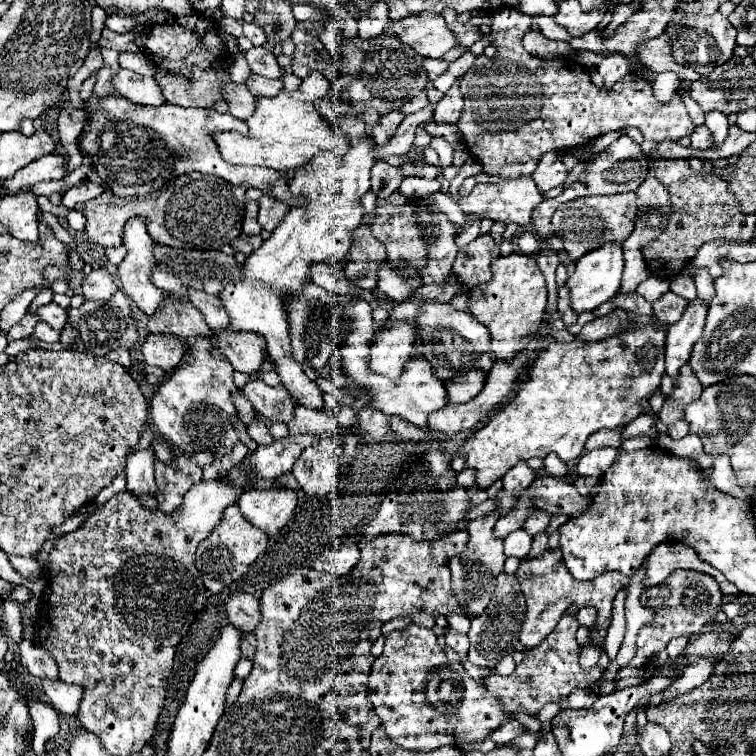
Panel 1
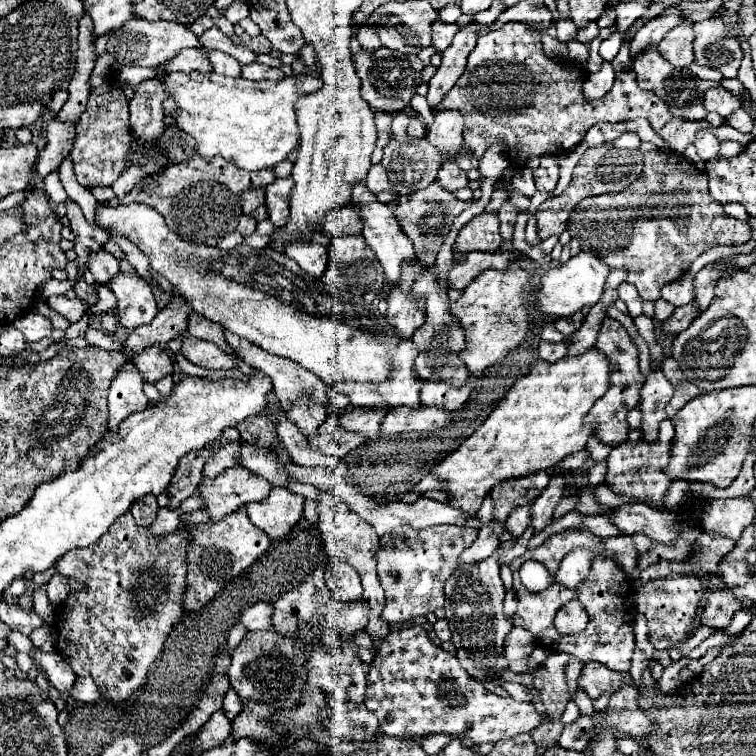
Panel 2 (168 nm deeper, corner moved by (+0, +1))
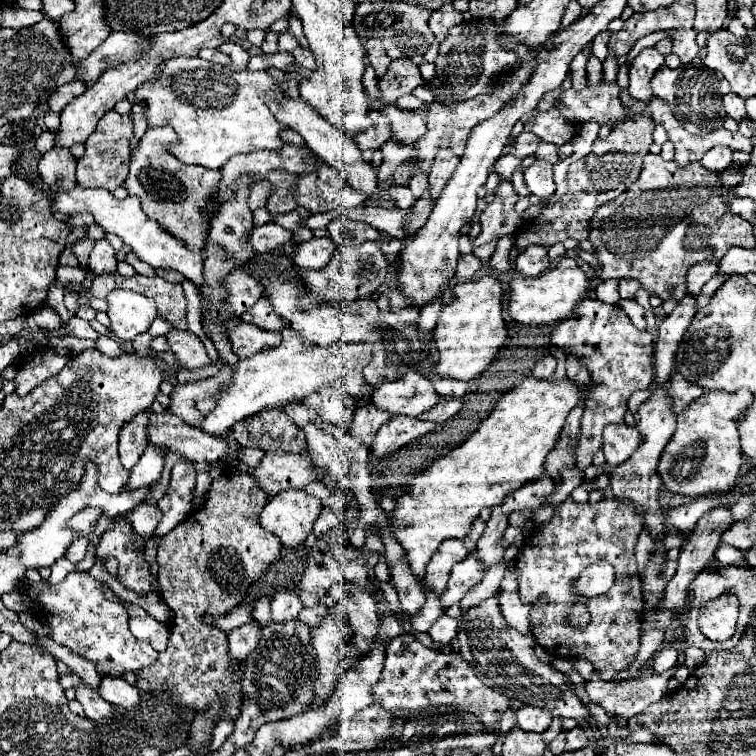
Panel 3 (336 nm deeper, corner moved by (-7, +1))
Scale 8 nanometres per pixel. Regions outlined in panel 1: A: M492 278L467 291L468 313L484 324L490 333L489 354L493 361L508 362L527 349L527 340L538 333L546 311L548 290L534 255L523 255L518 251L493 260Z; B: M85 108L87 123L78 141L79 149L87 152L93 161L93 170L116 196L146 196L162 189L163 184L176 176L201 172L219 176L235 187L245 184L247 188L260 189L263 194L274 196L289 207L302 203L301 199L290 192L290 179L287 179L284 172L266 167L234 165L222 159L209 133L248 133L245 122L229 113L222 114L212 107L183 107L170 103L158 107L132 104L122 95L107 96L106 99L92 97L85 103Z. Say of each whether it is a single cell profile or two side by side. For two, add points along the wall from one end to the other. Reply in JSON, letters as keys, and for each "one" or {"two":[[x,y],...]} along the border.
{"A":"one","B":"one"}

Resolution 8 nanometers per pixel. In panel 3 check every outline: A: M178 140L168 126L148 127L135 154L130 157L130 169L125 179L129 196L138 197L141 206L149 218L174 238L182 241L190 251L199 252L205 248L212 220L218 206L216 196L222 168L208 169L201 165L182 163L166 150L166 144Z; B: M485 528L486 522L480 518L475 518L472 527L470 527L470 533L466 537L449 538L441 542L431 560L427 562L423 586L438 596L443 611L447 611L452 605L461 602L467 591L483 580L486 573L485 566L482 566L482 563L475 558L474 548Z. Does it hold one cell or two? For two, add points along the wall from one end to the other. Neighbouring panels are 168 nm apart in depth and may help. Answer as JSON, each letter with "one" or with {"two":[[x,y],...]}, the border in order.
{"A":"one","B":{"two":[[473,552],[450,569],[445,580],[444,590],[439,596]]}}

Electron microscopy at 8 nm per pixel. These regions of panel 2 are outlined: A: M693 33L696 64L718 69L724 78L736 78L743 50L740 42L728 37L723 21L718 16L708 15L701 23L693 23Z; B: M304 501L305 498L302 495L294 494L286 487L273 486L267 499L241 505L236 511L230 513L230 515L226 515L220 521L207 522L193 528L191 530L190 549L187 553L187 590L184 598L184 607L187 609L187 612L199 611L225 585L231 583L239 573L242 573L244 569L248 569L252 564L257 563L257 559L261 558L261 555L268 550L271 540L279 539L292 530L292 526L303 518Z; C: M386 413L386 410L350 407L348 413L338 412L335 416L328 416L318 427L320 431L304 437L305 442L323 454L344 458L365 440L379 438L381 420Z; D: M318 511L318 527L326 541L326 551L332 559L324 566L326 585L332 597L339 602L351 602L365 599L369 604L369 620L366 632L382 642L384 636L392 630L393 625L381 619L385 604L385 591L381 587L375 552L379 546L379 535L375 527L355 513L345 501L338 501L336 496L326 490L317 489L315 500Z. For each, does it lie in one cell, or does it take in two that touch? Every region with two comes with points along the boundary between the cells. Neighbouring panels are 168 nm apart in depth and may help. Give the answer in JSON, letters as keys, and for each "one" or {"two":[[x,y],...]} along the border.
{"A":"one","B":{"two":[[246,505],[246,514],[249,519],[271,539]]},"C":{"two":[[335,415],[336,420],[346,430],[365,439]]},"D":{"two":[[332,559],[343,559],[355,570],[360,580],[363,598]]}}

